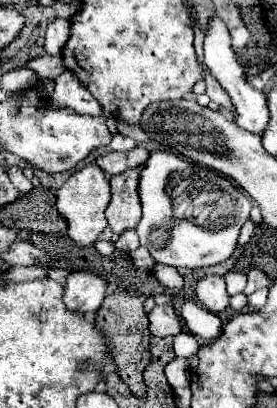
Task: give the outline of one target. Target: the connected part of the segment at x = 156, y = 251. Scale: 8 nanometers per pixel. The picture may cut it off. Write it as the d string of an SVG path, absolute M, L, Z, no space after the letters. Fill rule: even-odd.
M150 152L150 158L140 174L138 192L142 202L142 220L138 222L136 232L140 236L140 246L148 248L150 256L158 264L190 270L220 264L234 252L240 228L250 220L252 200L236 184L232 184L228 178L222 178L222 174L190 164L186 158L172 152Z

